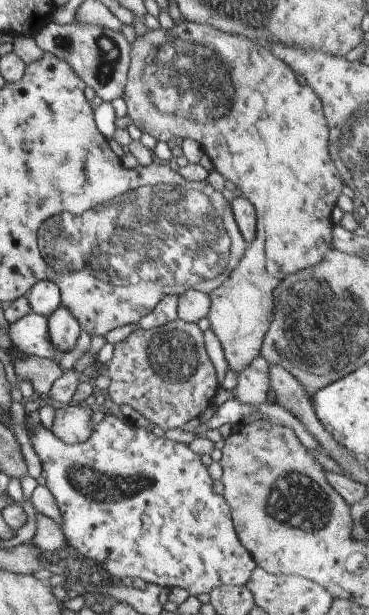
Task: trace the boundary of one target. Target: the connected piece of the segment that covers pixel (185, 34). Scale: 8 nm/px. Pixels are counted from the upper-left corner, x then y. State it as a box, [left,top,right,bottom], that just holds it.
[122,20,344,372]

